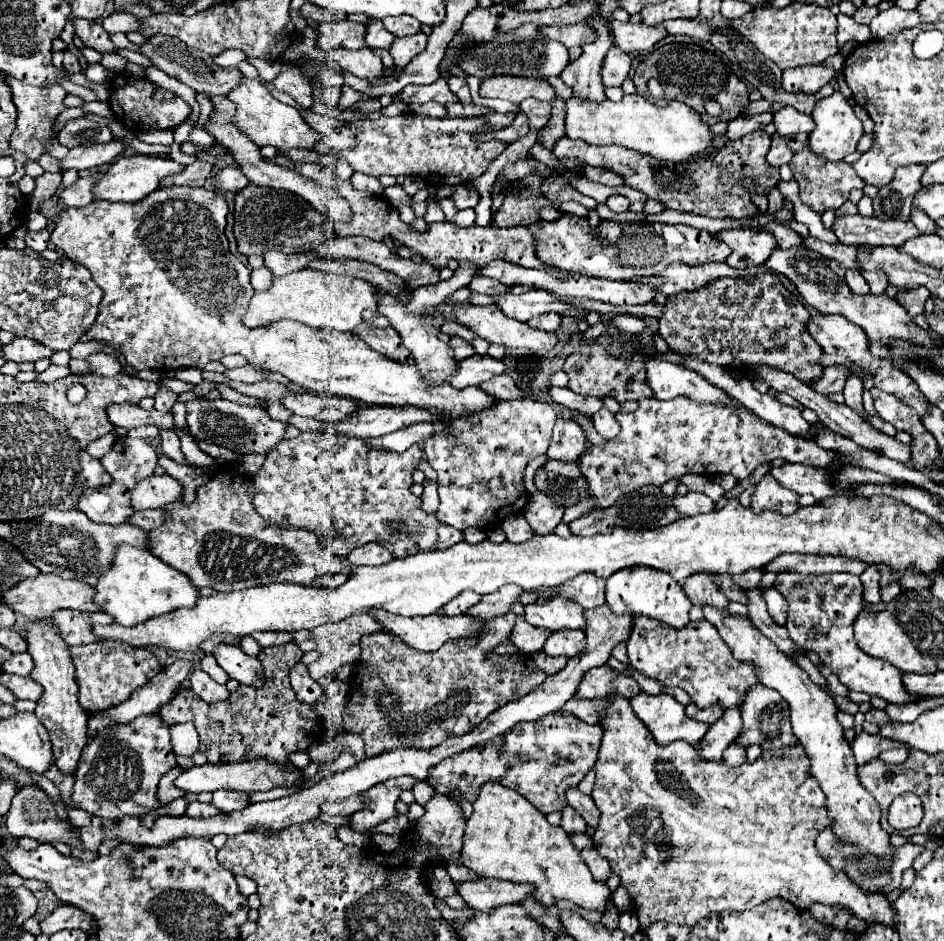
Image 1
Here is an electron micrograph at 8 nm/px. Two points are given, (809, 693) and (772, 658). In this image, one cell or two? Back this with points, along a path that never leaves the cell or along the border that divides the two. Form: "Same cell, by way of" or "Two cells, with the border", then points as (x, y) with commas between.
Same cell, by way of (784, 683)

